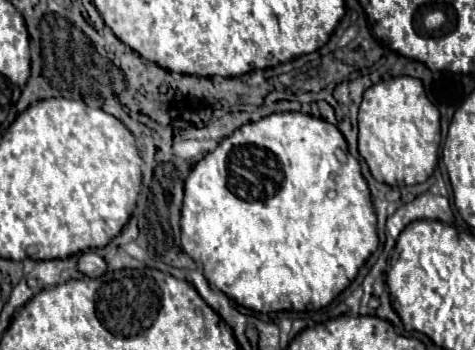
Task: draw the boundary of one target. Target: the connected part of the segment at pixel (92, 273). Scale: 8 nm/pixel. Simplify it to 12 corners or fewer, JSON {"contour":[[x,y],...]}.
{"contour":[[81,253],[77,267],[87,277],[107,271],[103,257]]}

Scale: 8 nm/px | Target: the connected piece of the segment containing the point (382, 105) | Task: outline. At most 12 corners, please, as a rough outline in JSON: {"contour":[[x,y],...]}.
{"contour":[[423,83],[369,87],[359,153],[387,185],[437,165],[439,111]]}

